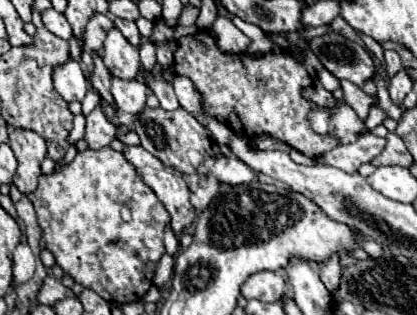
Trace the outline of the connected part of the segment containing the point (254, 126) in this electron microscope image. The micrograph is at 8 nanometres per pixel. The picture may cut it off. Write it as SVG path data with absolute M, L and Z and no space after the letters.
M201 30L177 42L175 70L177 74L193 80L195 88L201 92L205 110L239 136L249 138L257 134L271 134L309 158L319 158L319 154L325 154L337 146L329 140L329 136L313 134L307 122L307 112L315 104L305 100L301 90L311 86L317 70L321 70L321 64L317 64L313 52L307 54L307 62L297 62L291 52L259 58L249 54L233 56L219 52L213 36Z

